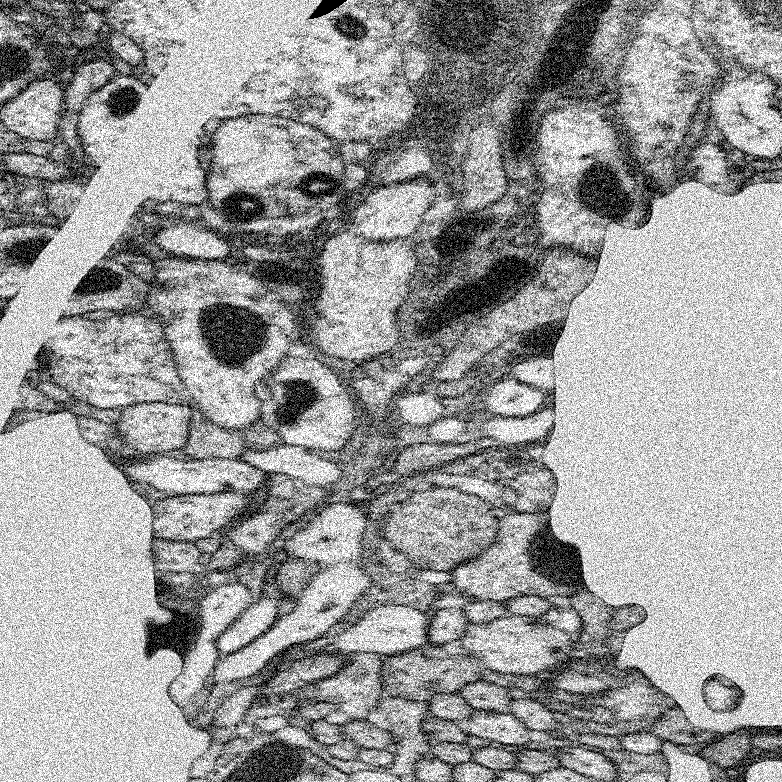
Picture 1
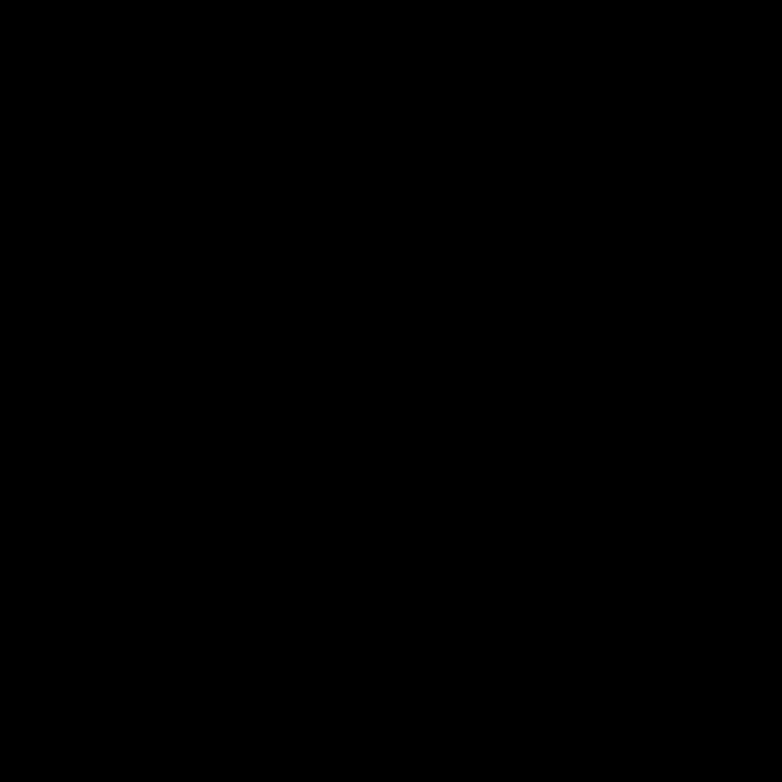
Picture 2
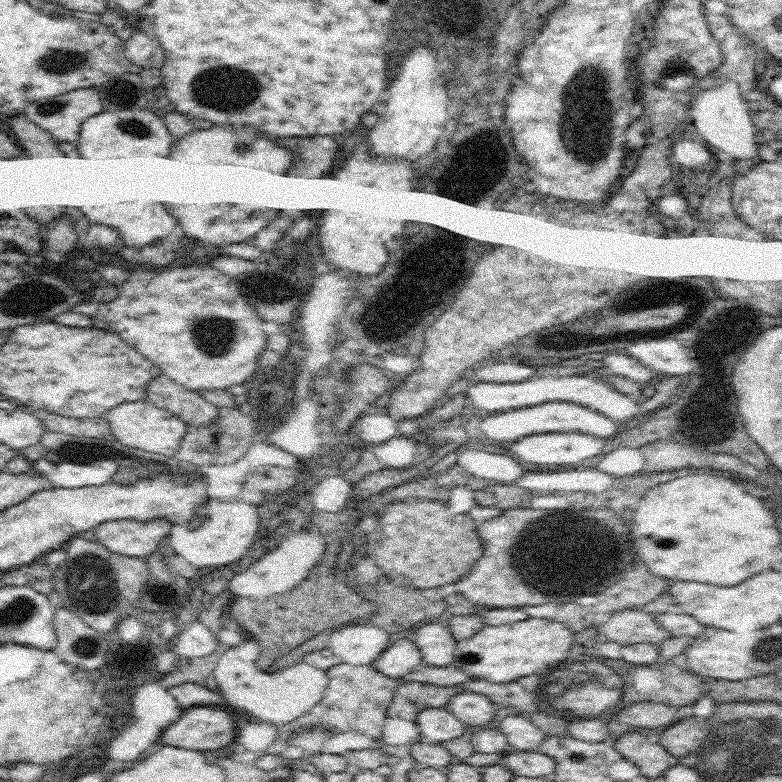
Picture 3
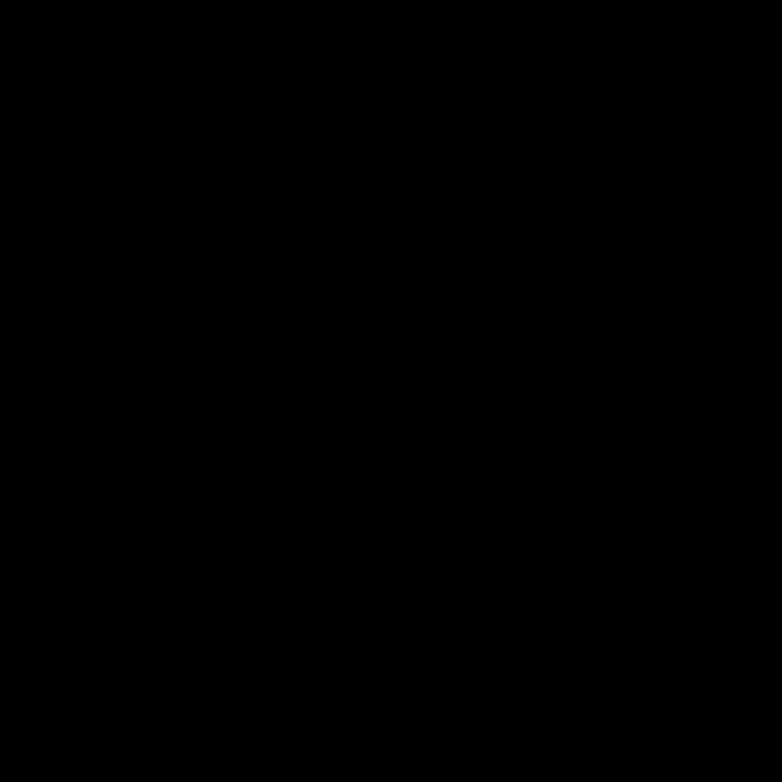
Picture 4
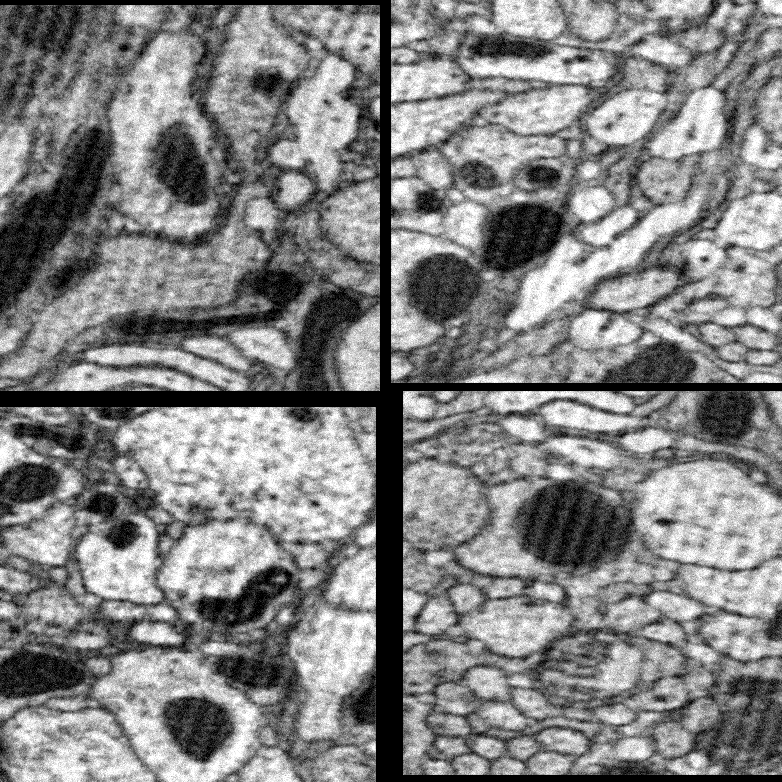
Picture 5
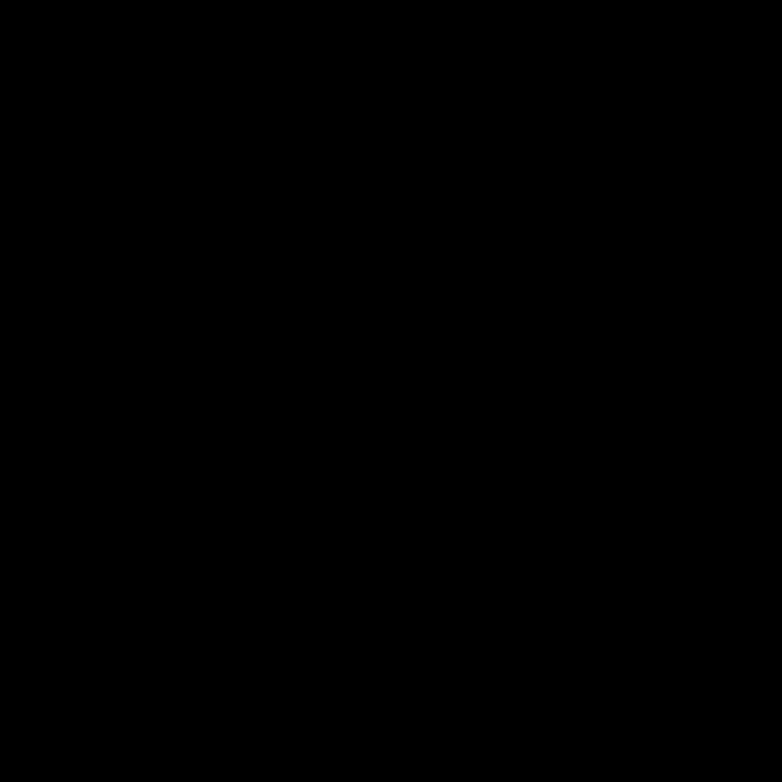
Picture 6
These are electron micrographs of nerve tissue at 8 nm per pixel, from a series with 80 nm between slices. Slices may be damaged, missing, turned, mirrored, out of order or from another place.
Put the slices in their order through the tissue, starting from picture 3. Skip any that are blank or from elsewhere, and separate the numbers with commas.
3, 5, 1

